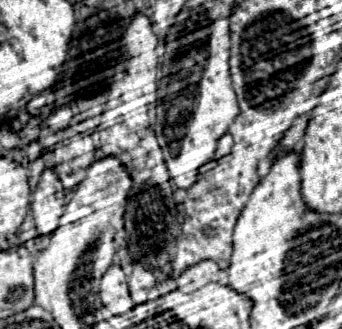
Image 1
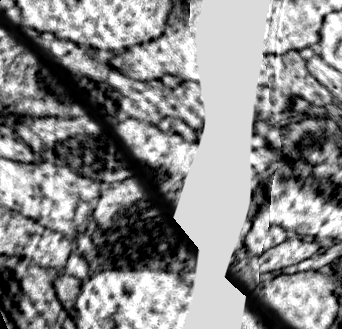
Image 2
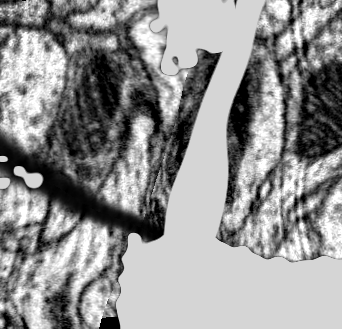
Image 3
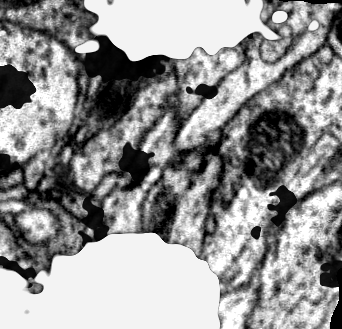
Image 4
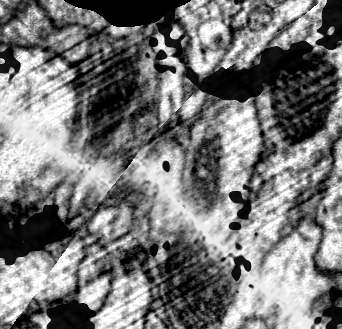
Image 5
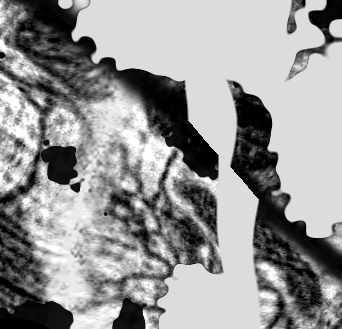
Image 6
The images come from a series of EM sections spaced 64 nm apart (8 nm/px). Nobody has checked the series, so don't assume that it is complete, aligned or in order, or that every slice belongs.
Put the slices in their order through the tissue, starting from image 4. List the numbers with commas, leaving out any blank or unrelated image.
4, 5, 3, 1, 2, 6

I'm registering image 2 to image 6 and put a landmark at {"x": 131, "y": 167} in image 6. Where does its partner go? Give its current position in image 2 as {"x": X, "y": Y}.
{"x": 179, "y": 143}

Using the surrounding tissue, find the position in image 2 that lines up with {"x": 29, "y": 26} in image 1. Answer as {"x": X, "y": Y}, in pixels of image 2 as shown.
{"x": 113, "y": 310}

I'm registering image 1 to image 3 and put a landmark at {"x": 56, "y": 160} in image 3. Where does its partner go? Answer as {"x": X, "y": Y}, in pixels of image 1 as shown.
{"x": 67, "y": 95}

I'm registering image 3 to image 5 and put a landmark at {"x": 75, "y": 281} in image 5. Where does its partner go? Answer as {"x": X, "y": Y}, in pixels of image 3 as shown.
{"x": 42, "y": 220}

